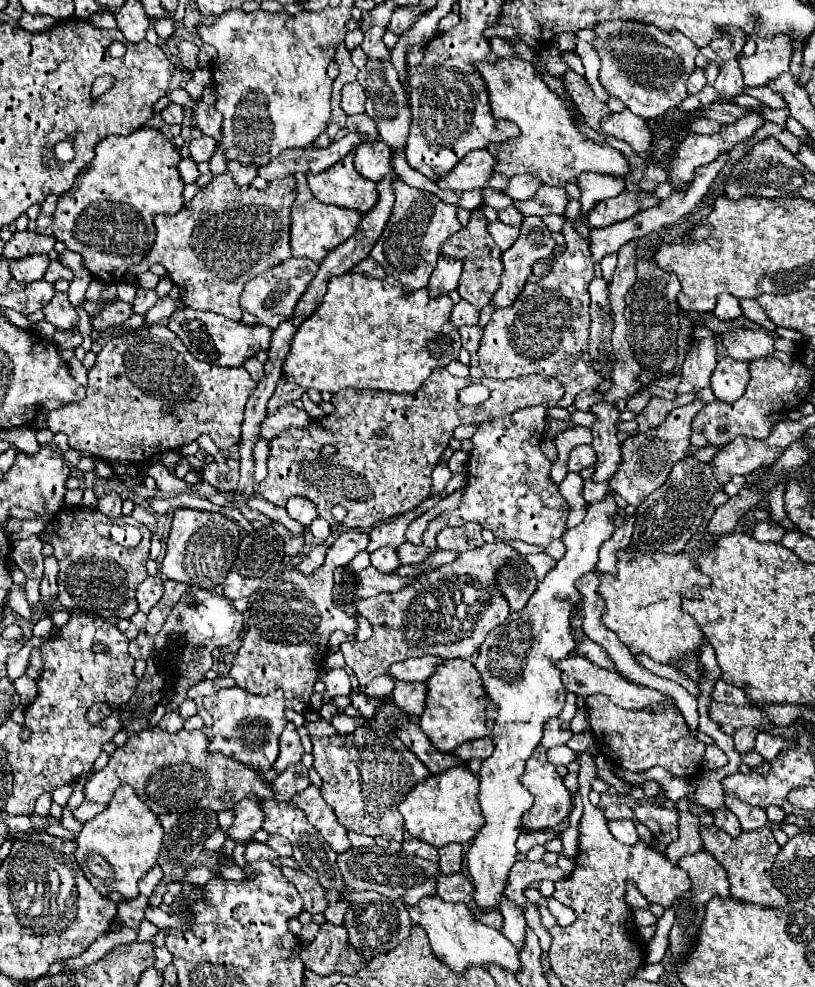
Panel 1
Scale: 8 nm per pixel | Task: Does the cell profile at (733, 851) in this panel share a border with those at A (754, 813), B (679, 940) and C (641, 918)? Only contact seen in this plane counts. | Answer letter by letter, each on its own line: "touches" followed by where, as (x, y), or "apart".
A: touches (755, 828)
B: touches (721, 866)
C: apart

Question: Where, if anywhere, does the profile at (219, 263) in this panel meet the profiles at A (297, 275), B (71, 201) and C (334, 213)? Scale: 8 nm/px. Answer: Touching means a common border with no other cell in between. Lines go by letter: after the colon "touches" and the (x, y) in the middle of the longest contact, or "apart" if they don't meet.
A: touches (254, 278)
B: touches (155, 232)
C: touches (289, 215)

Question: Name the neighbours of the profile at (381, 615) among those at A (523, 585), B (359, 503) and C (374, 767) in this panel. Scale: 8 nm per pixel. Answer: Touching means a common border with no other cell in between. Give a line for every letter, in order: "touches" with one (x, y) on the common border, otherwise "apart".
A: touches (496, 584)
B: apart
C: apart

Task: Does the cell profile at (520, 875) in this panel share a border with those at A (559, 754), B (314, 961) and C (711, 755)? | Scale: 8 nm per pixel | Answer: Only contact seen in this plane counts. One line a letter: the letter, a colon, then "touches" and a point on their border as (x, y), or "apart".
A: apart
B: apart
C: apart

